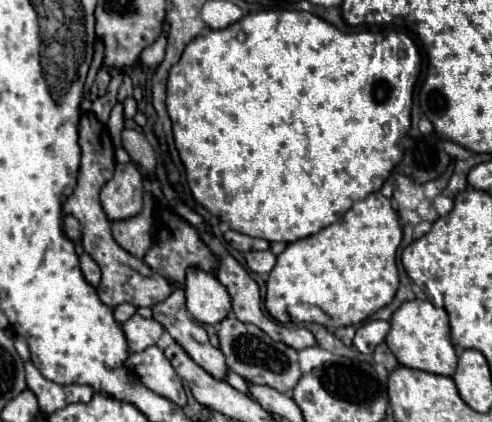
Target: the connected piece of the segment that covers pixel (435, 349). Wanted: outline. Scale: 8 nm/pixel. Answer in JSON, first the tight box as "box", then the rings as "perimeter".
{"box":[385,300,457,376],"perimeter":[[[411,300],[401,304],[401,308],[391,316],[391,330],[385,338],[385,344],[395,354],[401,366],[441,376],[455,374],[457,354],[451,344],[449,316],[443,308],[435,308],[427,300]]]}

